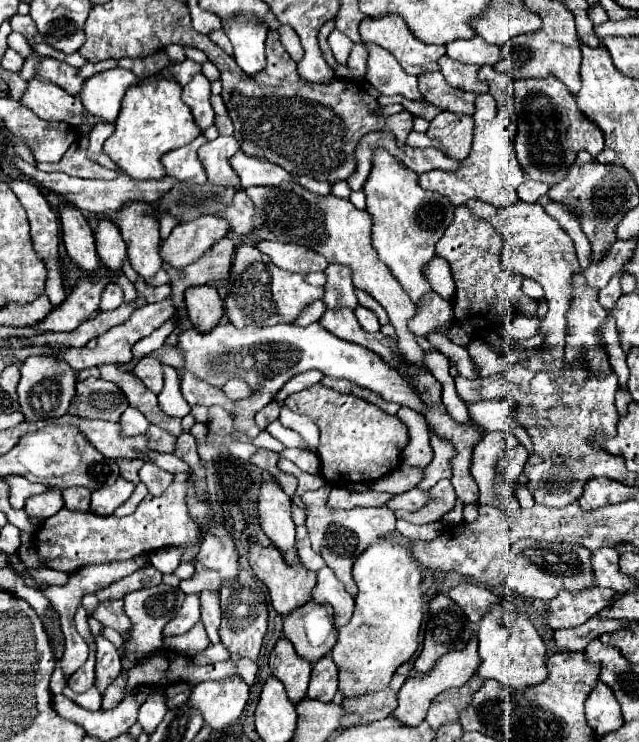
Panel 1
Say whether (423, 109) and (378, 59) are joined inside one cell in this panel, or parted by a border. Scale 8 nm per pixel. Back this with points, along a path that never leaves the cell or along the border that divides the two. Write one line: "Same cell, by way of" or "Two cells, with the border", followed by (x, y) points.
Two cells, with the border (380, 95), (401, 95), (405, 98), (408, 98), (409, 100), (423, 99)

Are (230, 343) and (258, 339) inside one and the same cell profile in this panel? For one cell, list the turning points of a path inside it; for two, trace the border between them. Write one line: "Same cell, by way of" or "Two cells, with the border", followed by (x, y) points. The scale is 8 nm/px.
Same cell, by way of (244, 340)

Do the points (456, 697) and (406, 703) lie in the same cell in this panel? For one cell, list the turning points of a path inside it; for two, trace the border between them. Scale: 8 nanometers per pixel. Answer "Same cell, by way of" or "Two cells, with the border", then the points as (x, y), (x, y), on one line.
Two cells, with the border (424, 721), (435, 696), (449, 688), (460, 688), (477, 673)

